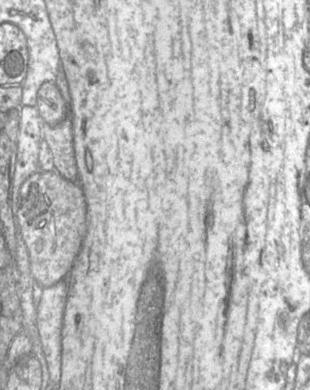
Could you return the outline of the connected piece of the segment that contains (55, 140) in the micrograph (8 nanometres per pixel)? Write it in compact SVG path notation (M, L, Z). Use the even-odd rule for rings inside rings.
M66 118L58 125L42 121L42 139L47 142L53 155L54 169L65 179L78 181L71 118Z

